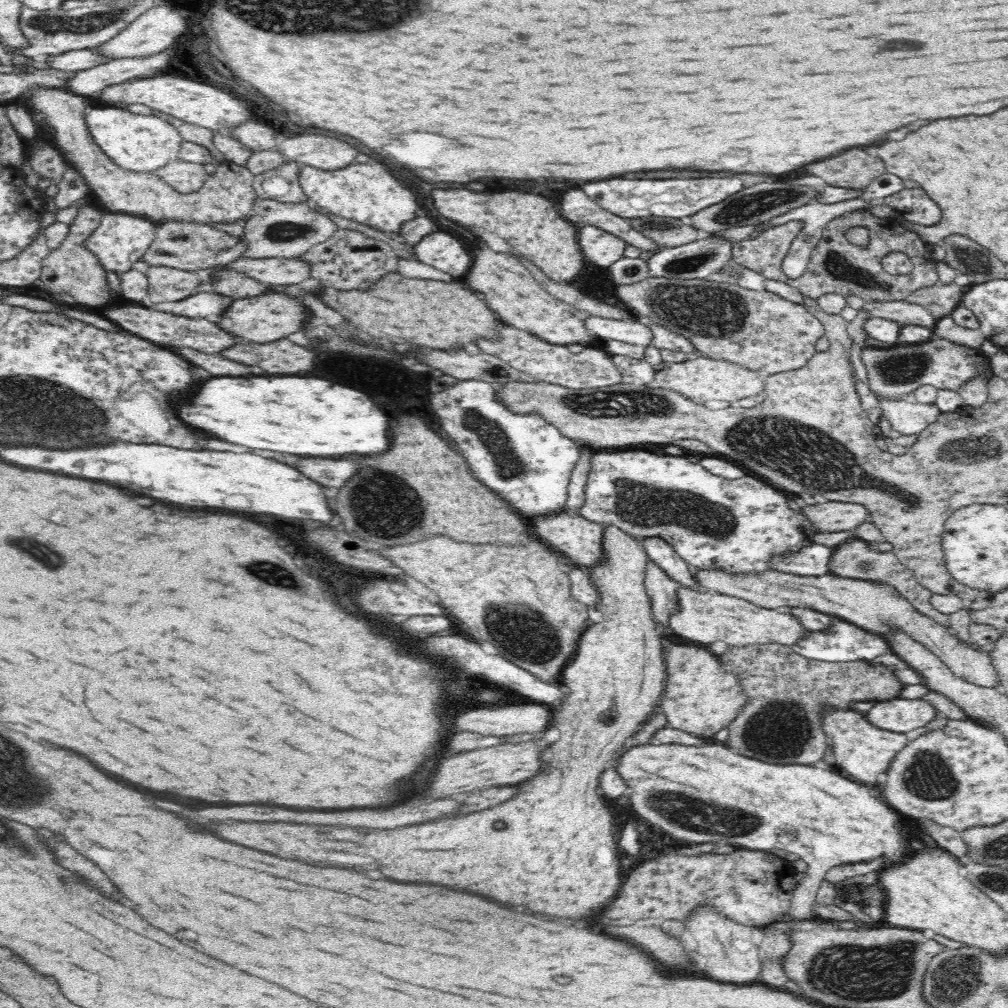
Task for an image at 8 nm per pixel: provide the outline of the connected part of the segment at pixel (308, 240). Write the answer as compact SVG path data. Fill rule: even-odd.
M260 196L245 219L242 237L248 250L242 256L248 258L294 259L303 255L311 246L327 241L338 230L330 217L318 213L307 202L288 204L277 199L262 199Z

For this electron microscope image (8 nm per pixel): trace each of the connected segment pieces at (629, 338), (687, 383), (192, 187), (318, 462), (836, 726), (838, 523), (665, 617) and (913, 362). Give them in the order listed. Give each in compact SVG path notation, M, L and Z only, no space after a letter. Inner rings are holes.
M634 314L632 320L605 319L596 316L585 318L586 328L603 342L617 340L640 347L652 345L652 331L644 319Z
M703 355L693 360L686 358L684 362L678 363L662 361L654 366L654 370L654 380L648 384L650 387L674 390L696 403L716 399L735 405L735 402L741 398L753 398L760 394L765 385L754 371L748 370L740 364Z
M176 160L156 171L156 175L178 192L188 194L196 192L204 184L208 171L206 166Z
M300 458L296 470L306 478L332 488L342 488L358 470L354 462L348 460L330 460L330 458Z
M826 708L820 714L820 718L822 720L822 730L826 733L830 752L836 758L836 764L860 782L874 784L880 774L888 772L890 763L909 742L904 733L878 728L866 720L864 713L850 708L846 710Z
M828 501L807 505L801 509L801 514L812 522L813 530L818 533L851 531L859 524L870 521L864 505L847 502Z
M648 558L645 572L645 589L651 600L651 612L655 620L662 623L666 630L671 626L670 616L677 613L676 593L681 584L670 578L666 571L658 567L656 561Z
M940 337L913 345L898 343L888 348L866 347L861 352L861 360L867 370L870 390L878 399L886 400L906 399L924 384L930 384L937 390L958 392L968 380L982 374L984 364L991 364L991 357L982 349L956 344Z

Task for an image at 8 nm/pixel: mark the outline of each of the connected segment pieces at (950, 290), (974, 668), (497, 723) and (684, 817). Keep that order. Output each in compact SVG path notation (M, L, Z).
M936 283L915 290L904 301L923 306L937 321L943 316L950 315L958 307L963 297L962 285L956 283Z
M690 567L697 584L716 590L716 592L735 596L736 598L751 602L760 608L775 609L778 606L799 607L801 604L811 609L823 612L828 616L838 616L842 621L850 622L870 632L888 634L896 626L901 632L906 632L912 639L917 640L928 651L936 654L944 664L960 679L983 688L999 689L996 669L991 663L990 652L981 653L968 647L952 629L946 629L938 622L926 618L918 612L907 600L904 600L891 586L883 582L871 580L854 580L841 578L841 576L796 576L786 574L770 568L759 573L728 573L724 569L696 569Z
M540 704L478 708L458 714L452 726L462 732L478 732L484 736L510 736L522 732L546 730L550 712Z
M652 742L631 746L630 750L617 760L615 769L626 780L628 786L628 812L632 812L632 816L638 818L642 824L648 822L650 826L656 826L656 829L652 828L654 833L650 839L652 843L644 843L638 859L648 860L667 852L663 850L667 850L669 843L664 841L666 835L662 830L674 834L676 838L690 840L692 836L690 842L698 842L696 846L704 842L722 842L732 846L744 846L748 850L782 848L786 852L798 854L808 866L808 871L794 891L787 914L790 920L810 920L814 916L812 904L816 900L820 883L824 880L826 871L832 866L846 862L850 864L868 862L880 856L890 858L896 848L898 852L908 854L908 848L902 846L904 840L908 840L908 832L904 830L904 820L900 818L900 814L896 814L896 810L892 810L886 802L876 798L868 786L856 784L818 766L820 765L814 768L804 764L788 764L788 766L764 764L760 760L732 754L728 748L718 744L656 746L656 742Z

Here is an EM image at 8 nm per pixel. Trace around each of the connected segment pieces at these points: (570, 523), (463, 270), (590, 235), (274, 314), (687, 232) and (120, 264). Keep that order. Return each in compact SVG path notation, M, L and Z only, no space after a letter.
M569 510L549 515L535 516L528 521L532 522L535 534L538 534L539 538L544 538L548 544L552 544L552 546L554 546L556 550L559 550L561 554L564 554L565 558L568 558L574 566L588 569L597 565L600 561L603 561L601 545L603 525L599 525Z
M444 232L424 236L415 244L412 253L413 258L424 264L430 264L436 270L452 275L457 280L461 280L460 276L470 272L470 264L474 262L464 244Z
M584 226L578 232L578 244L588 262L600 267L609 267L623 257L626 242L599 228Z
M270 290L268 294L260 294L256 298L234 300L222 314L222 318L218 322L218 328L232 334L232 336L240 336L240 338L244 338L248 342L256 342L256 344L286 338L288 334L298 332L304 318L306 318L306 310L302 306L302 296L304 294L306 292L302 292L298 296L292 296L292 294Z
M648 216L648 218L630 218L628 222L634 230L664 247L682 246L702 237L702 233L695 230L687 220Z
M104 211L100 226L86 238L85 248L96 256L104 271L122 274L129 272L136 261L146 254L154 238L156 238L156 224L151 220L132 214Z

